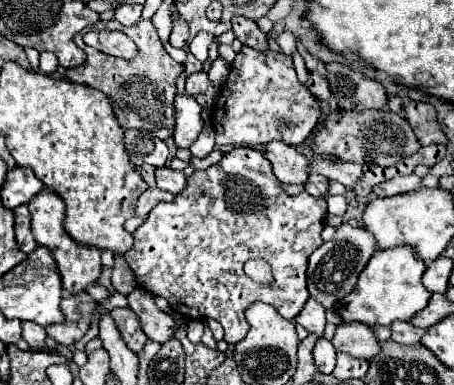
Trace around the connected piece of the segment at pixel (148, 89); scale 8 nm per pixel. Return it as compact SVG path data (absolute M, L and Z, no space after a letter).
M142 18L132 26L122 26L116 20L96 22L94 26L90 26L90 30L96 30L96 28L114 28L114 30L124 32L136 42L138 56L132 60L124 60L124 58L108 56L96 48L90 48L82 40L82 36L86 34L86 30L82 30L76 34L74 42L86 52L86 62L82 66L70 68L66 74L68 80L78 82L78 84L90 84L96 90L102 90L110 98L114 116L122 128L142 128L142 130L150 130L162 140L170 138L174 132L174 118L176 118L174 116L176 78L184 74L184 64L172 60L170 54L164 50L162 40L152 20Z

